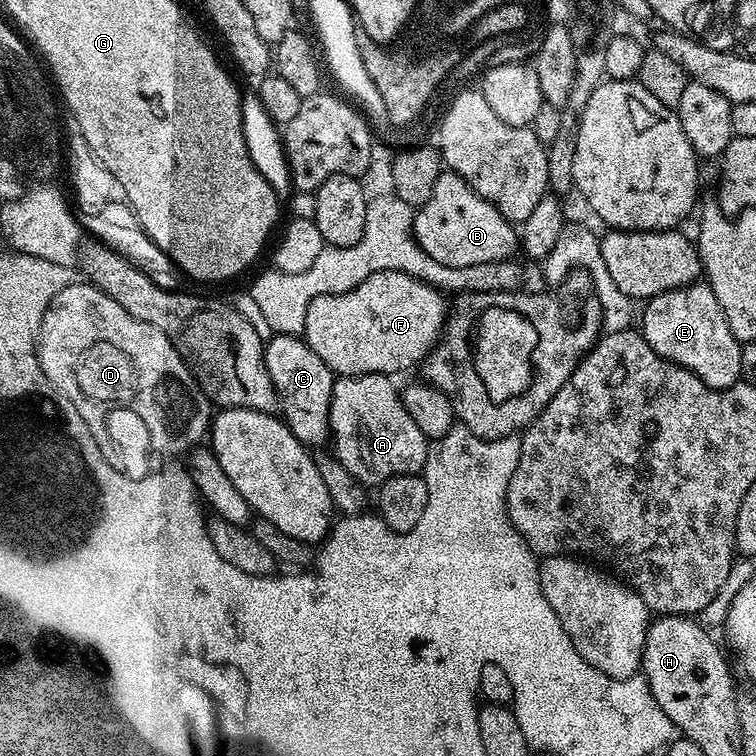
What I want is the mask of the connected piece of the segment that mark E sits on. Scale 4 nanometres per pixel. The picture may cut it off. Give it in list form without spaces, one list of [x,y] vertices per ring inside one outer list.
[[[707,282],[663,292],[645,304],[642,335],[659,356],[690,370],[708,388],[729,388],[741,379],[742,345],[730,334],[726,314],[722,314],[722,306],[718,306],[718,298],[714,298],[714,290]]]

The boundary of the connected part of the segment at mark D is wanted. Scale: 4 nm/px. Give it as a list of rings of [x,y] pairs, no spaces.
[[[77,282],[67,284],[48,303],[48,309],[40,323],[40,335],[36,338],[36,357],[42,374],[52,377],[72,401],[80,404],[101,404],[104,410],[132,408],[149,431],[153,453],[165,452],[168,456],[180,456],[187,448],[195,449],[199,440],[209,435],[214,408],[209,403],[199,382],[188,369],[188,364],[178,350],[155,326],[150,326],[122,310],[114,298],[110,298],[93,284]]]

